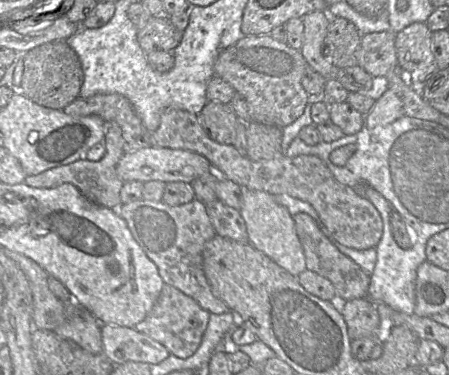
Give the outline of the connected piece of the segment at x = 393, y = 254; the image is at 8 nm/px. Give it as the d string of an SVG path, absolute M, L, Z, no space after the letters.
M369 185L365 186L365 197L378 210L384 224L382 238L376 246L377 261L373 273L370 275L367 298L373 302L384 303L392 309L406 314L414 313L417 269L420 264L426 261L425 247L420 243L418 247L412 246L408 249L399 247L391 231L391 216L395 208Z

